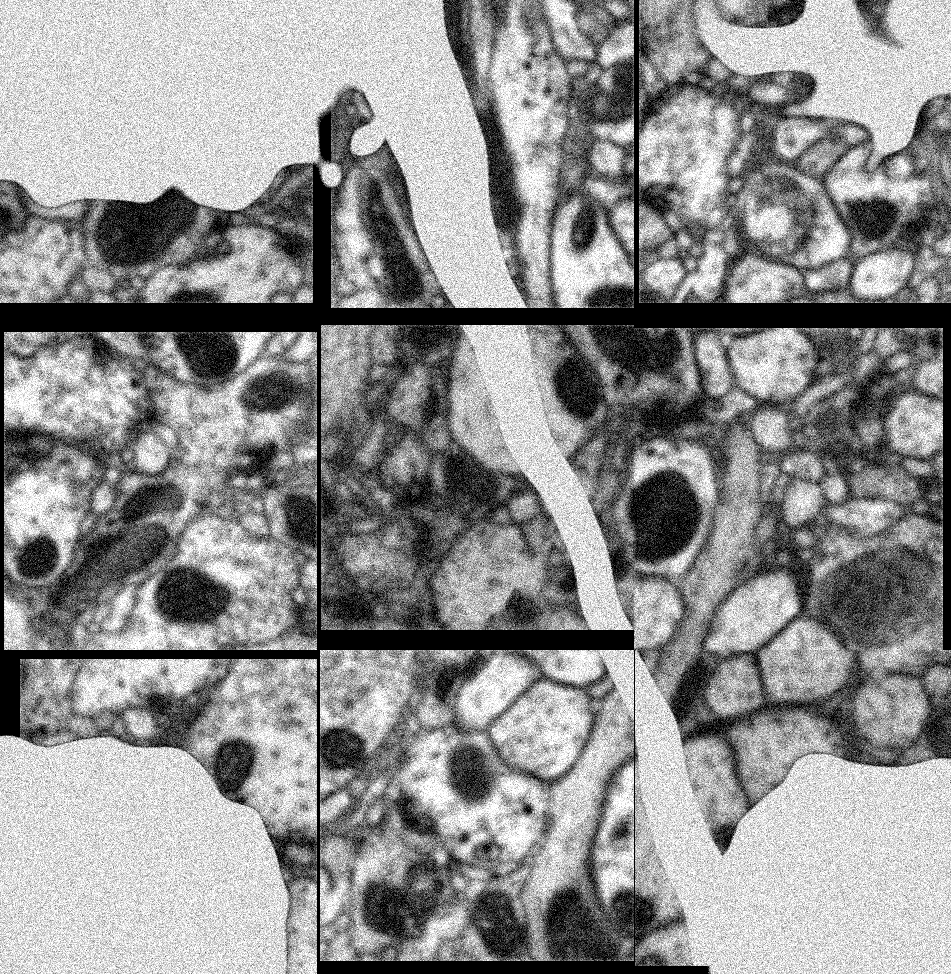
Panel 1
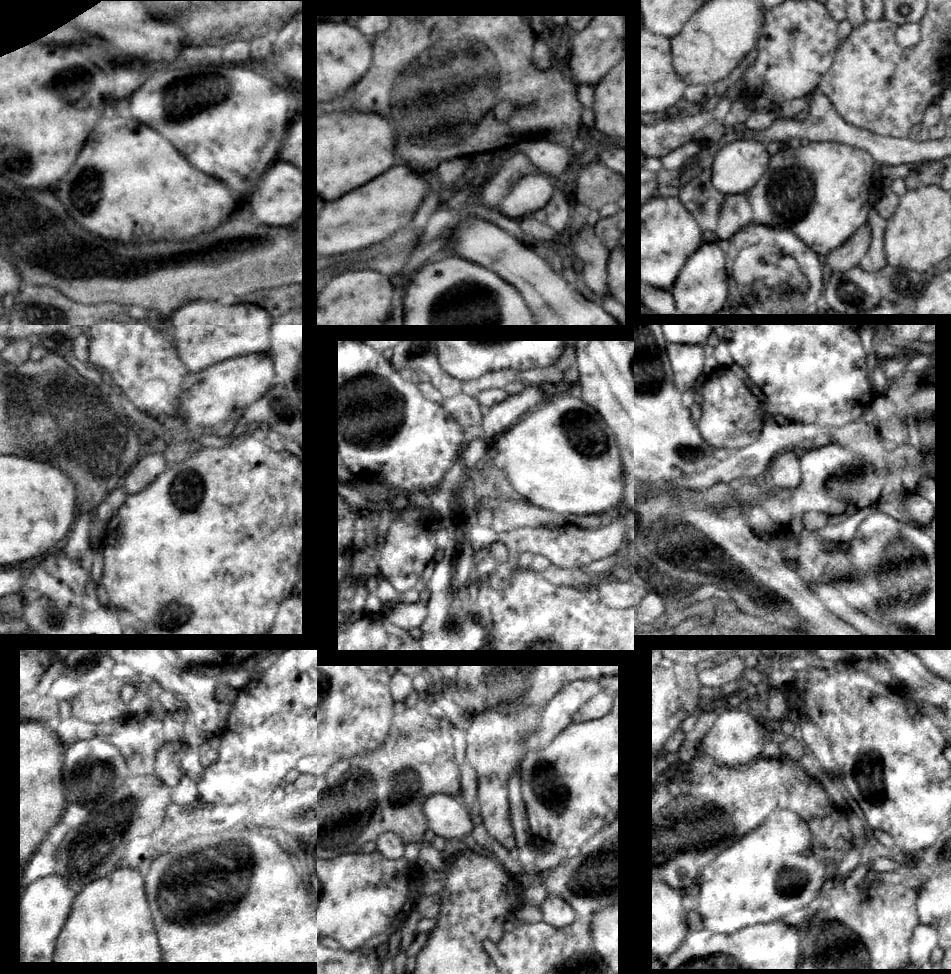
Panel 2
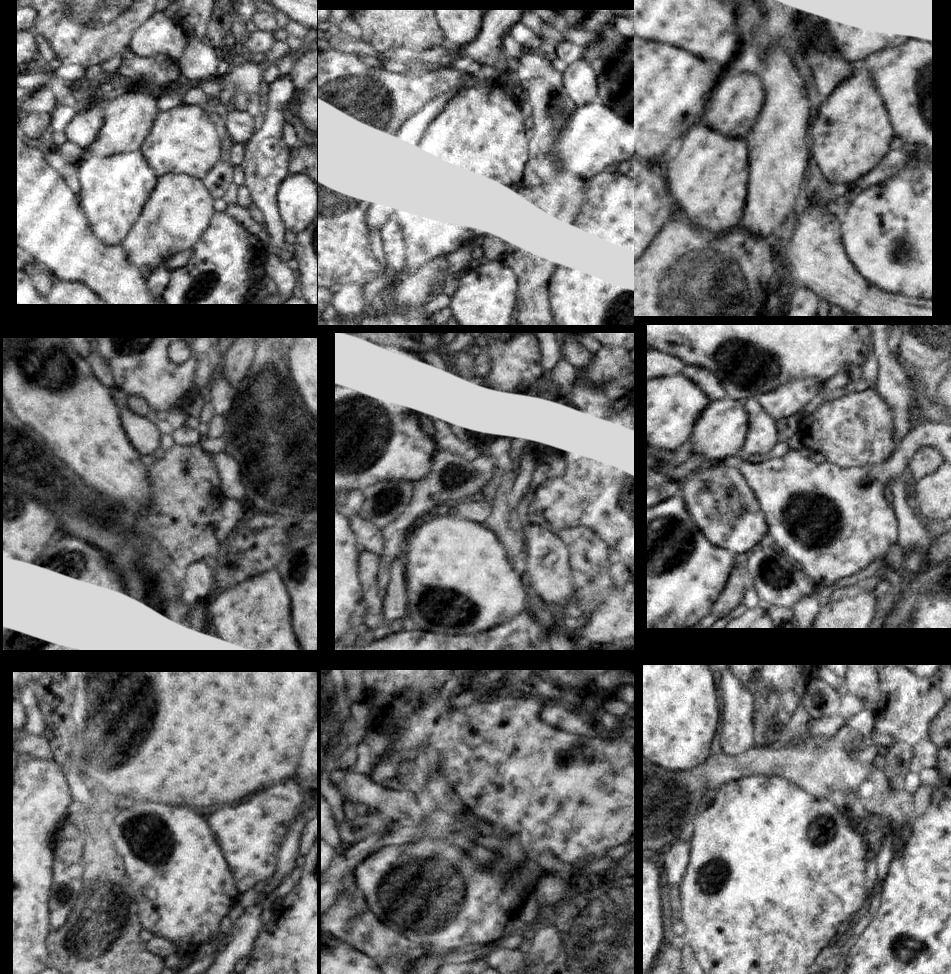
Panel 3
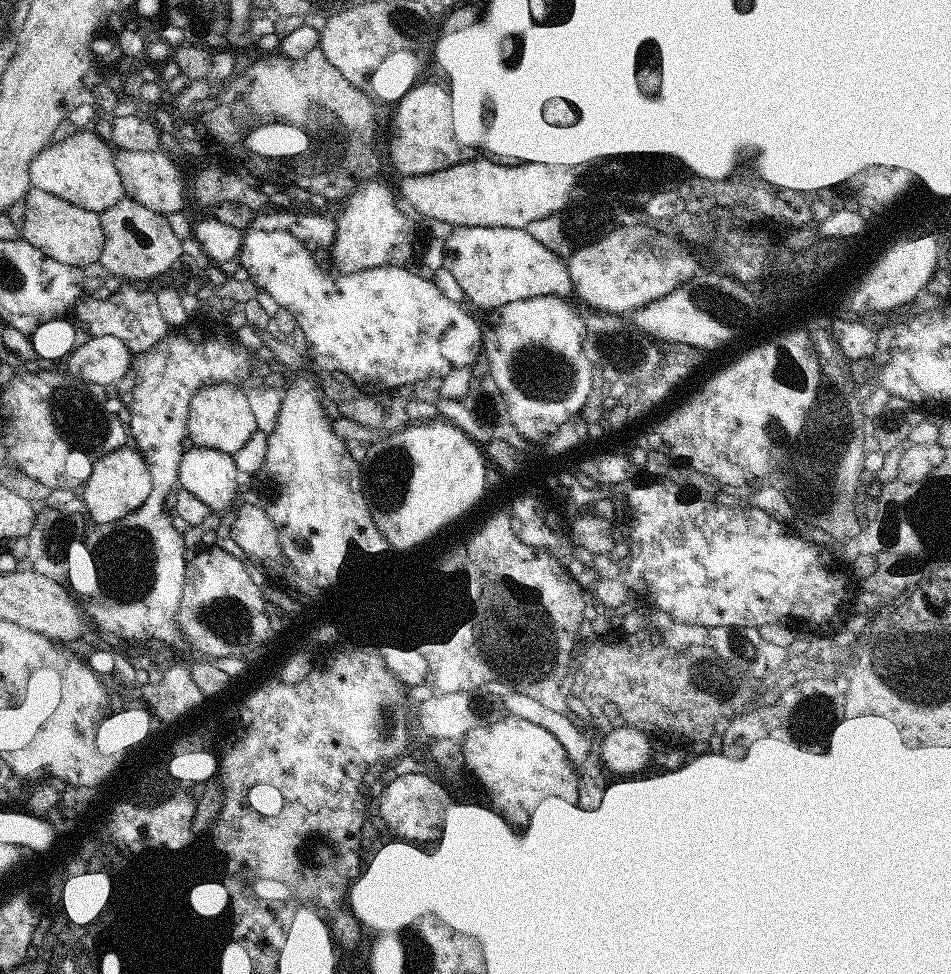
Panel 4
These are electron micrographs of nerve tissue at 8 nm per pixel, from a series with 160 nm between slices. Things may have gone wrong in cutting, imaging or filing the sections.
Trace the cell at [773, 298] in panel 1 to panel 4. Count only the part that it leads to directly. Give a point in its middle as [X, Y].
[209, 475]

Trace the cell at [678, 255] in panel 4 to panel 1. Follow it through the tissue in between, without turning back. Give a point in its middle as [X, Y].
[540, 731]

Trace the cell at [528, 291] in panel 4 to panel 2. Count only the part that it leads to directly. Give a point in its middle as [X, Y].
[351, 311]

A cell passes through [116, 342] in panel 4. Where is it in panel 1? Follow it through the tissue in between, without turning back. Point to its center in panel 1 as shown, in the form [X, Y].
[880, 274]

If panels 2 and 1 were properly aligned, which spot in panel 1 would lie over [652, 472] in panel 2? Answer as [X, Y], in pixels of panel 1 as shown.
[560, 288]

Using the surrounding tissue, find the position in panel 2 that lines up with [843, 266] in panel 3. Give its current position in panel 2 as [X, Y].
[458, 242]

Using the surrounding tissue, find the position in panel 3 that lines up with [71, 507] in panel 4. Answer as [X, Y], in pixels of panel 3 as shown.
[752, 562]

